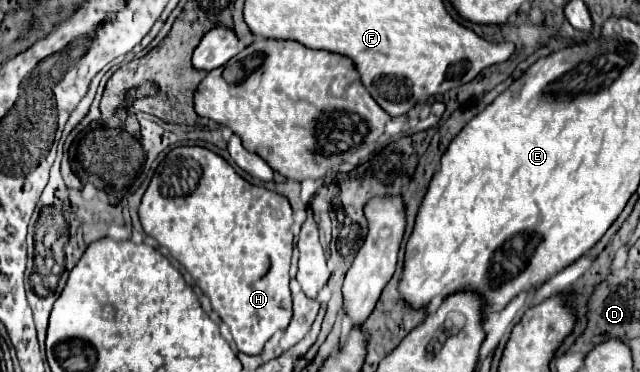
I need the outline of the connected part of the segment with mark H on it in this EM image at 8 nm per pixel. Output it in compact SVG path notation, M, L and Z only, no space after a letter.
M181 146L181 148L173 148L165 160L159 164L159 168L155 170L155 176L141 200L141 206L139 206L139 218L141 218L141 224L143 224L143 230L147 232L147 236L155 238L159 242L159 246L165 246L171 256L175 260L179 260L185 270L193 276L195 284L203 290L203 294L211 300L211 306L213 310L221 316L221 320L229 326L231 334L233 334L233 340L235 340L235 346L239 352L243 354L259 354L263 352L263 346L265 342L277 332L277 330L285 330L291 322L291 316L293 316L293 308L291 308L291 290L289 287L291 277L289 270L291 266L291 257L293 251L293 234L291 234L291 224L293 224L293 212L291 212L291 206L287 202L285 196L281 194L275 194L275 192L269 192L265 188L257 188L257 186L251 186L247 180L243 180L231 164L227 164L221 156L217 156L215 152L207 150L207 148L199 148L199 146Z

